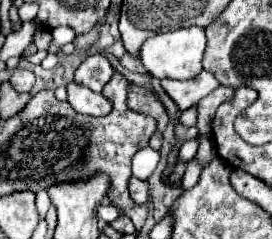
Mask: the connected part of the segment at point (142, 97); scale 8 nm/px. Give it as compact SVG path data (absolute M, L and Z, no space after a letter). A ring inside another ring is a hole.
M134 84L134 88L130 92L132 92L130 94L130 108L154 116L154 120L156 120L156 132L162 134L166 130L168 122L170 122L170 116L166 112L166 108L156 100L156 96L150 90L146 90L142 86Z

